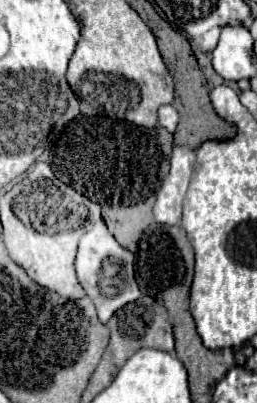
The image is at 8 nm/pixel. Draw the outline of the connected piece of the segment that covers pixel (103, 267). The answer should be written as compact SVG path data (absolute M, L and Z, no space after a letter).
M103 218L97 220L97 224L81 238L75 268L77 278L85 294L93 300L99 320L103 324L113 316L115 310L123 308L129 302L135 302L141 296L141 290L135 280L135 256L115 240Z

